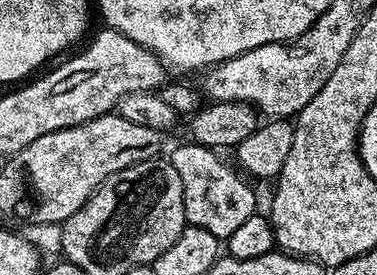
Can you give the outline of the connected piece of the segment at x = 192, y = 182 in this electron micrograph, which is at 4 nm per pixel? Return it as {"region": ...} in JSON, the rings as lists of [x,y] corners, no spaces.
{"region":[[[185,141],[170,154],[174,169],[178,169],[178,177],[182,181],[182,197],[184,198],[184,218],[193,227],[201,227],[222,241],[228,240],[234,229],[246,222],[246,217],[257,214],[256,195],[250,188],[244,187],[245,176],[219,159],[217,152],[211,147],[203,147],[201,143]]]}

